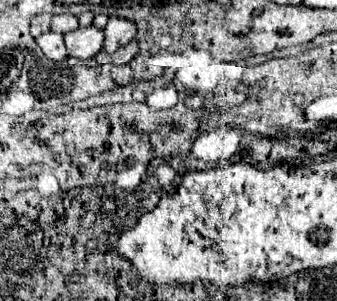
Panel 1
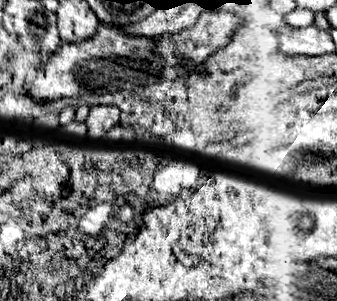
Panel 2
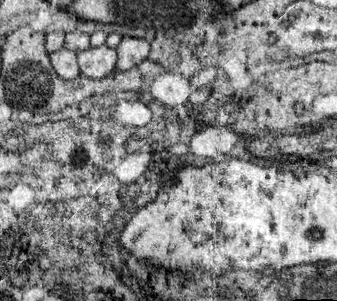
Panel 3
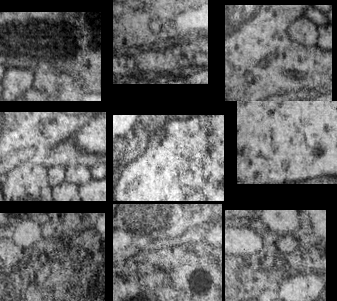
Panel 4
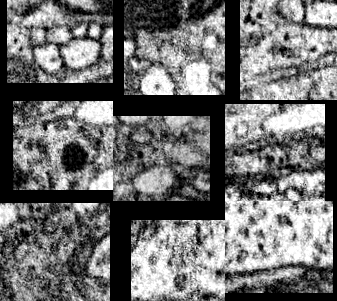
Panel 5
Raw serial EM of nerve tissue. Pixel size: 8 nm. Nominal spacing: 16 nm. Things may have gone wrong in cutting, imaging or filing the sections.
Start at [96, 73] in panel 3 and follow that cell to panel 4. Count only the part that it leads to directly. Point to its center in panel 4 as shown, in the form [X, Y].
[99, 196]

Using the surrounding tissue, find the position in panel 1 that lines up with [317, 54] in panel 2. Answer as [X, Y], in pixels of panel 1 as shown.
[336, 9]

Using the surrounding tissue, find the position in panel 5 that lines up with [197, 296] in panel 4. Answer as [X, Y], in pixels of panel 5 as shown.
[70, 171]

